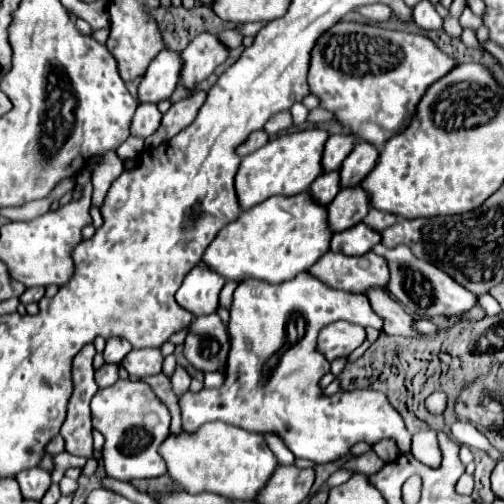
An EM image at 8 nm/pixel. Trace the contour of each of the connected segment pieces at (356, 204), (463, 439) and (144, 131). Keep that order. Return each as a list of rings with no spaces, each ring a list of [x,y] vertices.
[[[342,189],[334,201],[326,205],[328,211],[328,227],[332,233],[346,231],[358,225],[368,213],[368,195],[364,189]]]
[[[455,422],[451,426],[450,432],[451,438],[460,445],[486,451],[495,460],[501,457],[500,452],[492,447],[486,436],[468,422]]]
[[[138,105],[130,125],[130,135],[146,139],[160,127],[160,121],[162,121],[162,113],[158,111],[156,105]]]

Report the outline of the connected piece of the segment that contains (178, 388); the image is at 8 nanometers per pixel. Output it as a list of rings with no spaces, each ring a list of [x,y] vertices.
[[[176,367],[176,371],[174,371],[174,375],[172,375],[172,391],[176,393],[176,397],[182,397],[186,391],[188,391],[188,387],[190,387],[190,377],[188,377],[188,373],[186,373],[186,369],[184,367]]]

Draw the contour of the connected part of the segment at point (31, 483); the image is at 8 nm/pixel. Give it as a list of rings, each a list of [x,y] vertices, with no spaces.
[[[32,467],[32,469],[20,471],[16,475],[16,481],[18,481],[20,489],[22,489],[22,495],[28,497],[28,499],[36,499],[36,501],[40,501],[44,497],[46,489],[52,483],[50,473],[40,469],[40,467]]]

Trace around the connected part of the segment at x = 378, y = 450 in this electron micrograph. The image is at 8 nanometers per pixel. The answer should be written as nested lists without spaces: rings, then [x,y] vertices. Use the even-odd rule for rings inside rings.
[[[383,439],[372,445],[373,451],[385,462],[395,460],[399,455],[399,449],[392,439]]]

